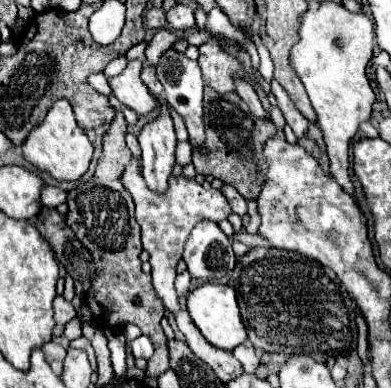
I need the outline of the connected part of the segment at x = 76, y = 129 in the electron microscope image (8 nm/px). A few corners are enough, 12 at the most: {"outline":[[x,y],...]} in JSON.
{"outline":[[57,99],[23,157],[57,181],[79,179],[93,145]]}

